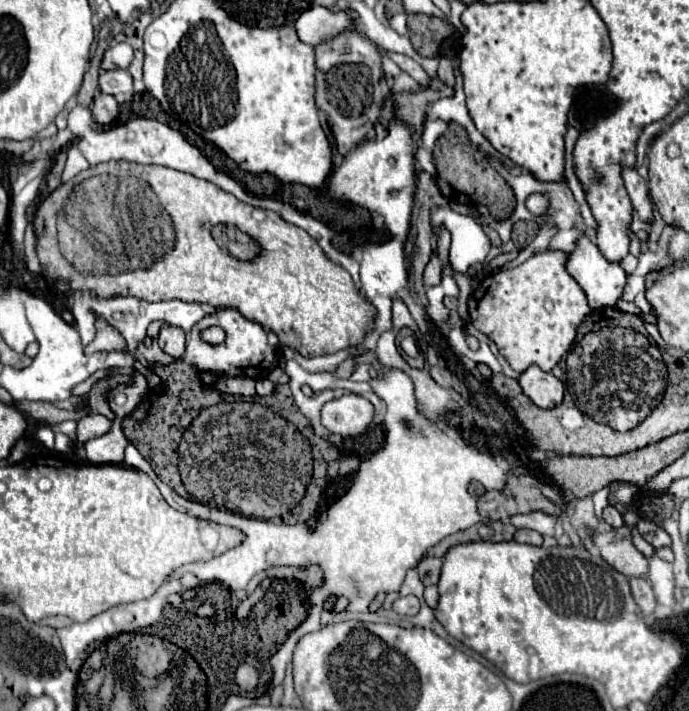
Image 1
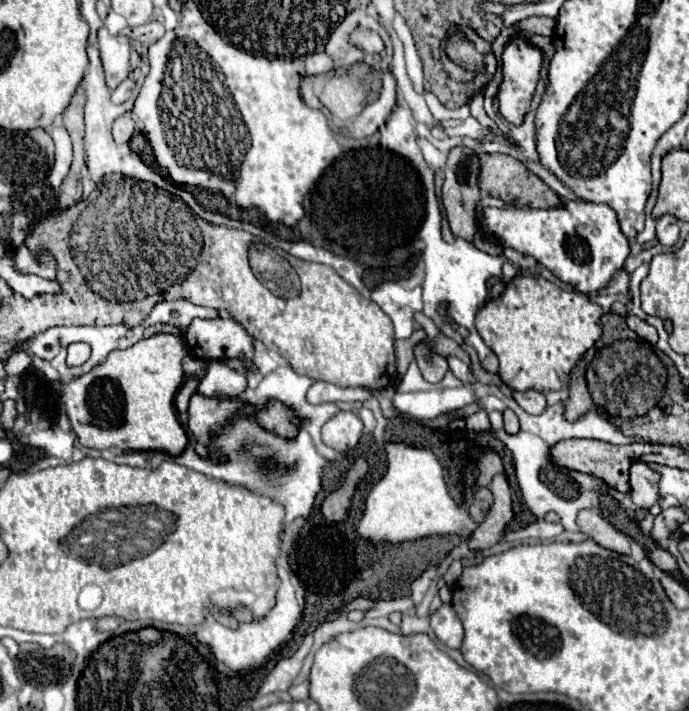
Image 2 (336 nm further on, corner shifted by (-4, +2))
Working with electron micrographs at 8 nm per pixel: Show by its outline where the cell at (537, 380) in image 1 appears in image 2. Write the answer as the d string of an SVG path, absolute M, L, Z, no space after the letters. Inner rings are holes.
M528 389L528 391L514 391L514 399L518 401L518 405L532 413L532 415L538 415L546 409L546 395L536 391L536 389Z

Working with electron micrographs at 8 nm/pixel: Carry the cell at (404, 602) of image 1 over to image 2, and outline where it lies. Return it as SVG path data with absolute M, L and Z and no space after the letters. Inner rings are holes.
M442 605L430 615L430 625L436 635L440 635L440 641L452 649L460 649L464 641L464 629L460 619L456 619L456 613L452 605Z

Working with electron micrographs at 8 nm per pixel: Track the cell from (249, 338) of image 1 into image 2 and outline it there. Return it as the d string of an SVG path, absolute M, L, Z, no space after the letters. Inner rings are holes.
M196 319L186 331L190 355L210 361L224 357L254 357L254 339L234 319Z

